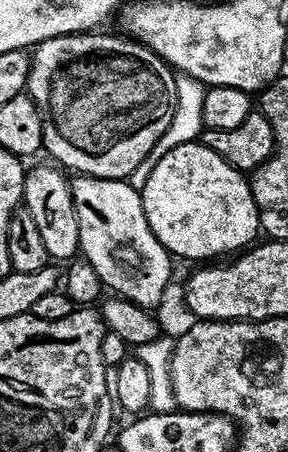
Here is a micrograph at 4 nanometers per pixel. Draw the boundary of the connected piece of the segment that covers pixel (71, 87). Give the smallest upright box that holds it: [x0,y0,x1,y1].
[27,32,177,180]

